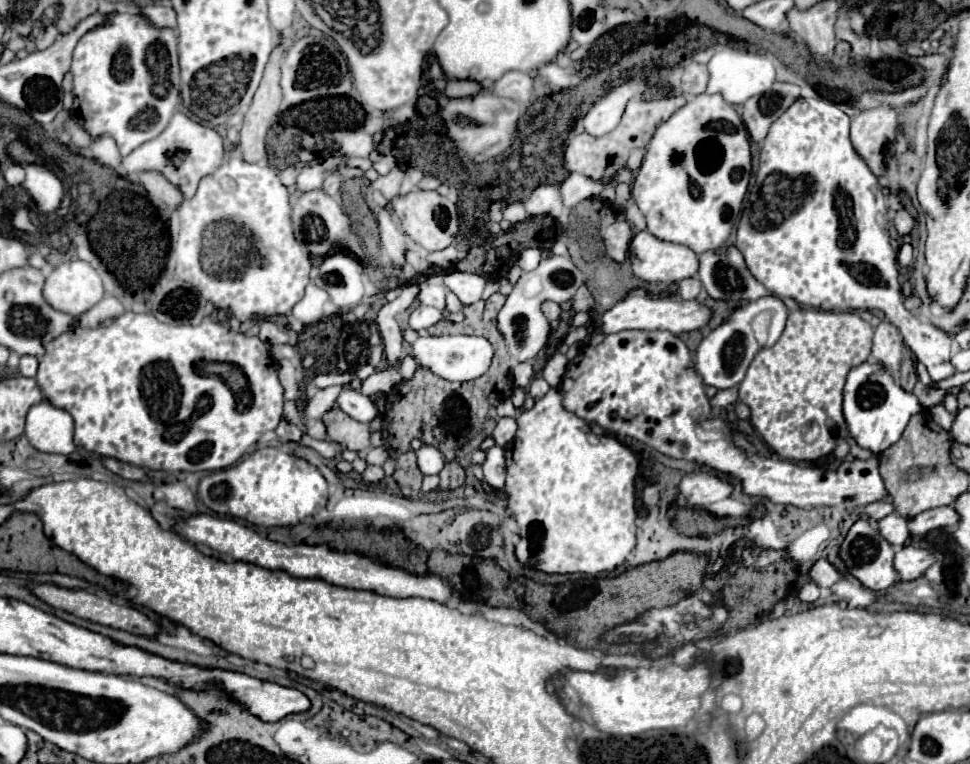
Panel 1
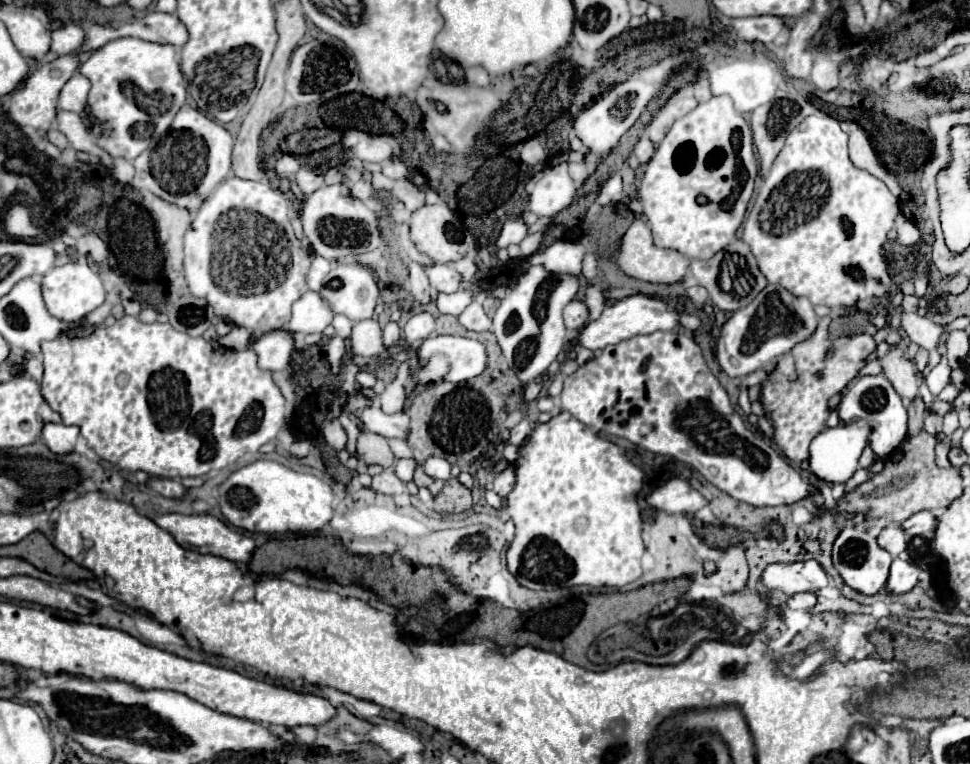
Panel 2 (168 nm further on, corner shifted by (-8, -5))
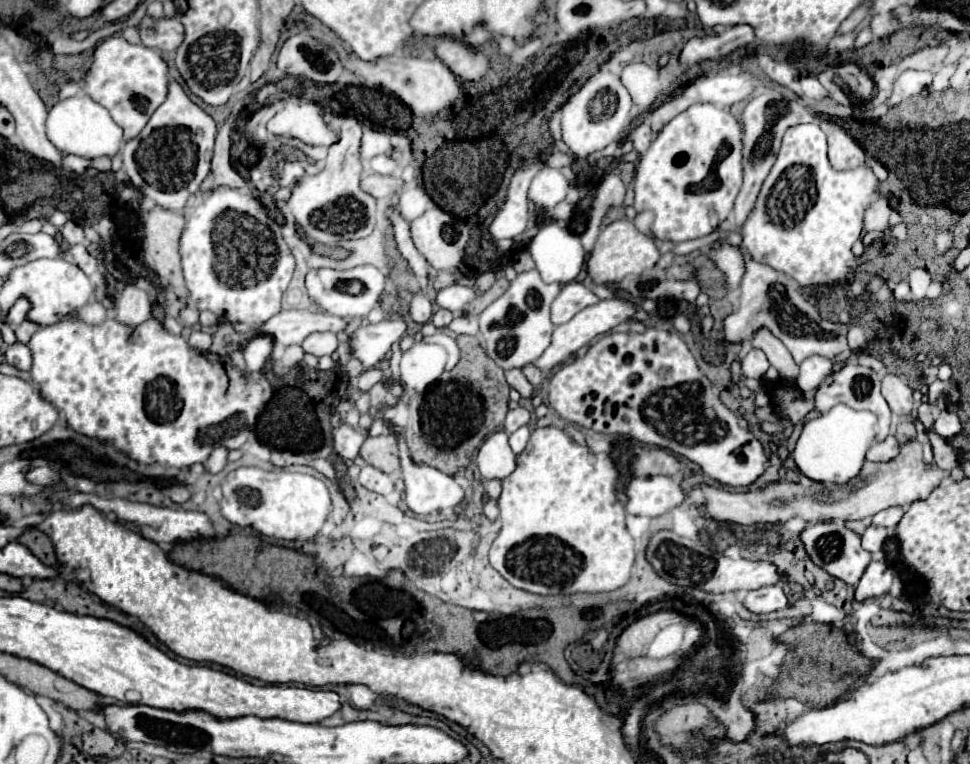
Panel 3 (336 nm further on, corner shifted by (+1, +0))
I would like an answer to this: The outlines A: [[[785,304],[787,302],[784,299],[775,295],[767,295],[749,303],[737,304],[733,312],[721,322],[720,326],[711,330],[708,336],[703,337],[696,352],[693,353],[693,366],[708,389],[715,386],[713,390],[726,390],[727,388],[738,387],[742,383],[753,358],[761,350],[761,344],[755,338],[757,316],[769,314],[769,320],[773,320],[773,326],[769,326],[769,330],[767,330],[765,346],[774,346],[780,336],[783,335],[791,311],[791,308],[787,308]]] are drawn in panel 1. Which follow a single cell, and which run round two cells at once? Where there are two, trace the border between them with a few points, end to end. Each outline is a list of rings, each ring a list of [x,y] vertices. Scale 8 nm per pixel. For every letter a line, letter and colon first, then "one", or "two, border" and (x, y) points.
A: one

